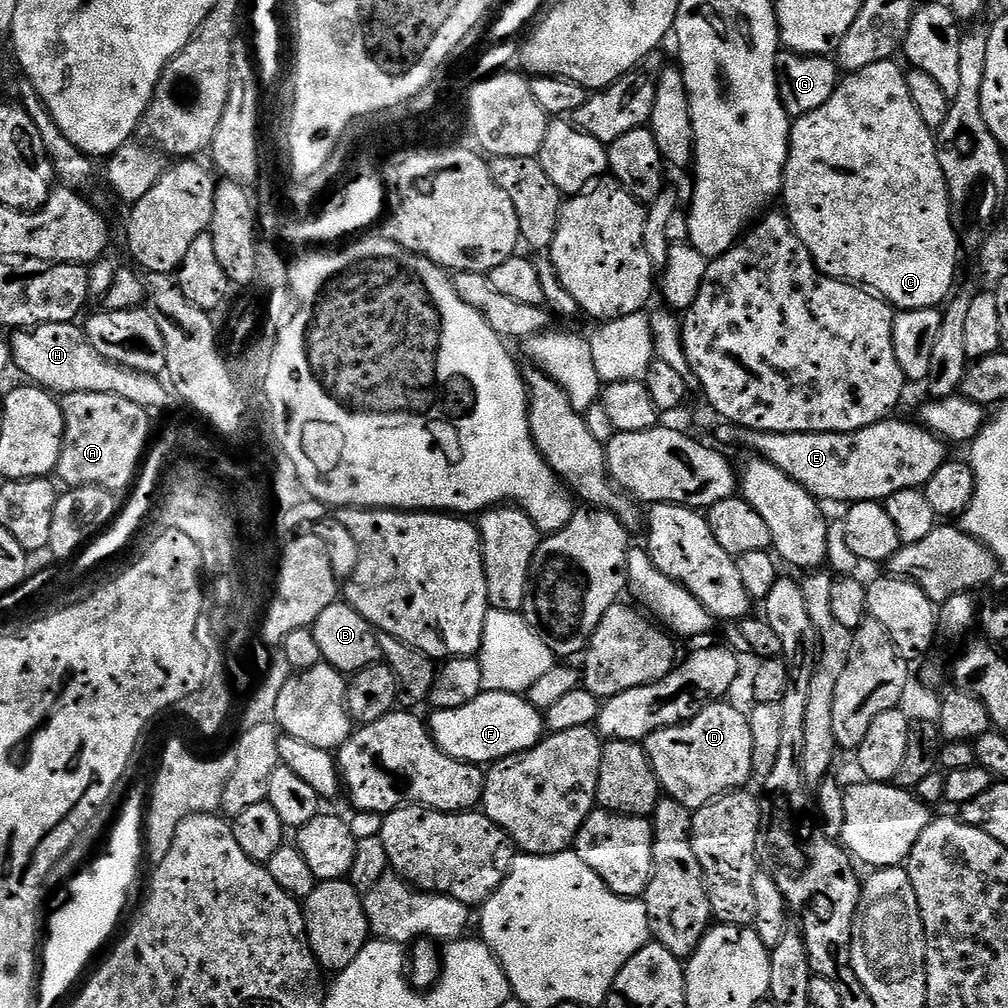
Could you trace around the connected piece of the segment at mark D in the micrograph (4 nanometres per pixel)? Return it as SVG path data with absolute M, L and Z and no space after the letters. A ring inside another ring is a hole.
M713 702L697 711L693 720L685 720L682 724L673 724L671 728L663 728L650 734L643 740L644 753L648 755L650 766L661 789L671 799L682 802L690 810L706 806L711 800L724 795L725 792L740 790L745 787L752 775L752 739L748 717L743 711L739 712L728 702Z

